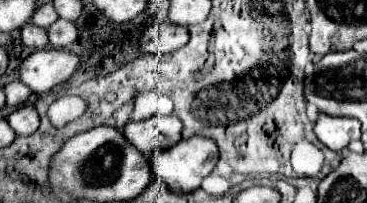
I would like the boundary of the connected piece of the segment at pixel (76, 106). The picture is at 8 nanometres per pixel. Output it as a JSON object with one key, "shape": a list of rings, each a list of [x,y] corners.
{"shape":[[[64,95],[50,105],[48,117],[54,127],[64,127],[66,123],[76,121],[80,115],[84,115],[84,111],[86,111],[86,101],[82,97]]]}

